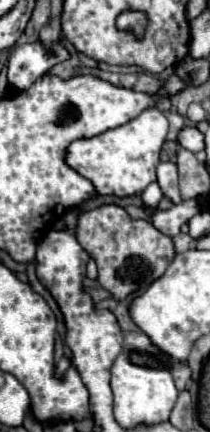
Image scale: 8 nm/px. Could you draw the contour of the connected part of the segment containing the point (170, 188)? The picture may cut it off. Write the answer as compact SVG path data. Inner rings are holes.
M159 163L157 167L157 183L167 199L171 199L175 205L183 203L177 183L177 165L175 163Z

